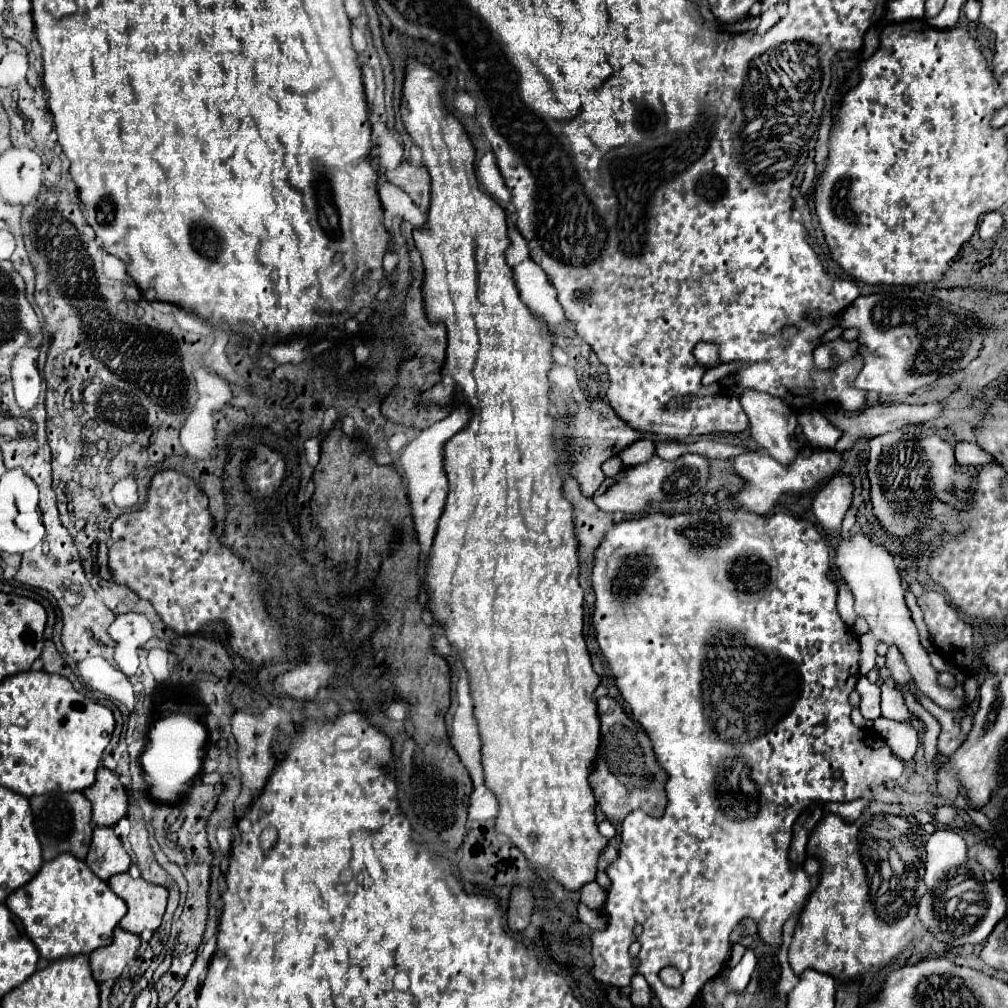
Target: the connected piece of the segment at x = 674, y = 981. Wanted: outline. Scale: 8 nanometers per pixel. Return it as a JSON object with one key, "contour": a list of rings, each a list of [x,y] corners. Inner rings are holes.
{"contour":[[[665,967],[659,973],[661,981],[669,987],[679,987],[682,984],[682,975],[674,967]]]}

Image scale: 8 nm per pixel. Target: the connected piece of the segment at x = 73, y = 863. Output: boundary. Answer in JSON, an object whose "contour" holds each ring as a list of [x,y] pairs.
{"contour":[[[71,853],[47,861],[33,881],[7,899],[7,907],[23,921],[27,937],[47,961],[81,953],[89,955],[91,951],[109,945],[115,927],[127,913],[125,901],[121,901],[103,879],[95,877],[85,861],[71,857]]]}

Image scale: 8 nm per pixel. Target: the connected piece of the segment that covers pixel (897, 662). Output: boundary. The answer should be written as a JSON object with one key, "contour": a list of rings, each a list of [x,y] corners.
{"contour":[[[889,647],[885,659],[887,659],[887,661],[885,661],[885,667],[891,671],[891,677],[893,677],[897,683],[907,683],[907,681],[911,681],[911,673],[909,673],[909,669],[907,669],[907,665],[905,665],[903,655],[901,655],[899,649]]]}

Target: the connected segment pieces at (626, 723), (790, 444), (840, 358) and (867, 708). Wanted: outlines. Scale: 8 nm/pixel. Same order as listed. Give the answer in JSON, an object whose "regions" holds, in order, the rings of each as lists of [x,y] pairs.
{"regions":[[[[609,695],[601,697],[597,703],[599,703],[599,719],[601,719],[601,745],[599,745],[597,769],[591,773],[589,783],[593,787],[593,793],[601,811],[617,829],[617,837],[611,839],[607,847],[603,849],[603,857],[607,861],[613,861],[619,851],[621,823],[631,811],[639,809],[649,813],[651,817],[661,817],[665,813],[667,773],[655,759],[655,751],[653,751],[649,735],[625,713],[623,705],[619,705]]],[[[745,391],[739,397],[749,423],[751,423],[751,435],[753,439],[781,465],[789,465],[797,453],[799,453],[799,443],[795,441],[795,427],[797,427],[797,417],[795,413],[779,399],[767,393],[757,393],[757,391]]],[[[843,337],[835,339],[835,341],[829,341],[821,347],[815,349],[813,357],[815,357],[815,365],[819,369],[833,369],[835,365],[843,363],[843,361],[849,361],[859,349],[859,341],[853,339],[853,341],[845,341]]],[[[859,677],[855,689],[859,691],[861,695],[861,715],[865,719],[875,719],[875,717],[881,717],[881,709],[879,709],[879,685],[877,683],[871,683],[867,677]]]]}

